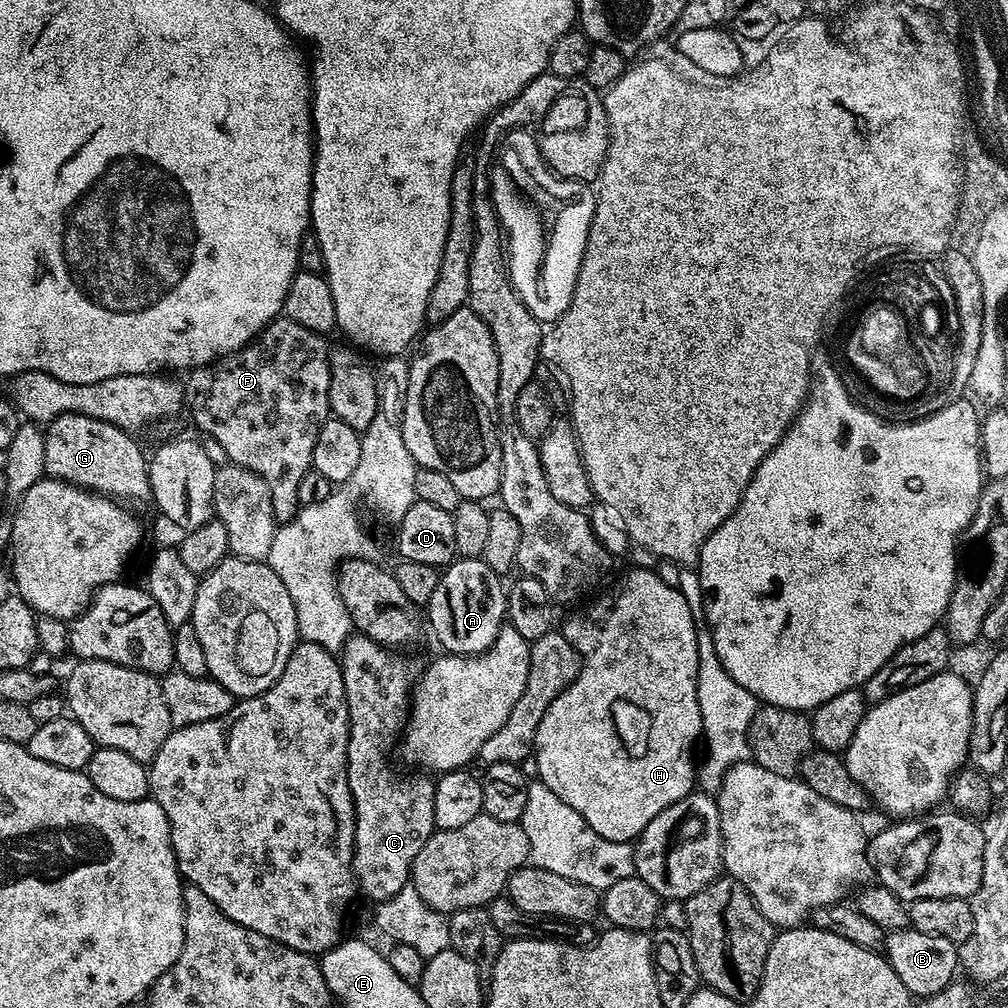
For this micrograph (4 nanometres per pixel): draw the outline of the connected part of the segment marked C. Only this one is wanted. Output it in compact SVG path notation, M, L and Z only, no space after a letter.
M353 634L338 656L348 707L348 785L356 807L356 846L352 873L356 876L357 889L365 892L372 902L394 898L398 890L410 883L412 863L414 858L418 858L418 850L422 850L424 843L437 831L434 822L436 780L428 774L392 776L388 769L388 751L392 748L392 739L401 735L407 721L412 689L418 679L415 662L402 653L363 634Z

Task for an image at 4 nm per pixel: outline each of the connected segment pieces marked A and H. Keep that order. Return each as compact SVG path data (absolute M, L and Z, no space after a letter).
M456 558L440 572L440 581L434 589L434 598L426 606L426 620L432 623L432 632L443 651L457 656L476 656L485 652L494 642L500 627L506 622L506 584L483 558Z
M632 568L632 569L630 569L630 570L629 570L629 572L628 572L628 573L626 573L626 574L625 574L625 576L624 576L624 577L622 577L622 578L621 578L621 580L620 580L620 581L618 581L618 582L617 582L617 584L616 584L616 585L614 585L614 586L613 586L613 588L612 588L612 589L610 589L610 590L609 590L609 592L604 592L604 593L603 593L603 592L604 592L604 591L601 591L601 592L600 592L600 593L599 593L599 595L597 595L597 596L596 596L596 597L595 597L595 598L592 598L592 599L596 599L596 598L597 598L597 600L592 600L592 599L589 599L589 600L588 600L588 601L587 601L587 603L585 603L585 604L584 604L584 605L583 605L583 606L580 606L580 607L584 607L584 606L585 606L585 608L580 608L580 607L577 607L577 608L576 608L576 609L575 609L575 610L572 610L572 611L576 611L576 610L577 610L577 612L572 612L572 613L570 613L570 614L569 614L569 616L568 616L568 617L566 617L566 618L565 618L565 620L564 620L564 625L562 625L562 631L563 631L563 634L564 634L564 637L565 637L565 638L566 638L566 642L570 642L570 646L574 646L574 650L575 650L575 651L576 651L576 652L577 652L577 653L578 653L578 655L580 655L580 673L579 673L579 674L578 674L578 675L576 675L576 677L575 677L575 678L574 678L574 682L570 682L570 686L566 686L566 687L565 687L565 688L564 688L564 689L563 689L563 690L562 690L562 694L558 694L558 698L554 698L554 702L550 702L550 706L549 706L549 707L548 707L548 709L547 709L547 710L546 710L546 714L542 714L542 720L541 720L541 721L540 721L540 722L538 722L538 730L537 730L537 731L536 731L536 747L535 747L535 749L534 749L534 761L535 761L535 760L536 760L536 772L537 772L537 774L538 774L538 775L540 775L540 776L537 776L537 777L538 777L538 780L539 780L539 783L541 783L541 784L545 784L545 785L546 785L546 786L547 786L547 788L549 788L549 789L550 789L550 790L554 790L554 794L558 794L558 798L562 798L562 802L566 802L566 806L570 806L570 807L572 807L572 809L574 809L574 810L578 810L578 814L582 814L582 818L583 818L583 819L584 819L584 821L586 821L586 822L587 822L587 823L588 823L588 825L589 825L589 826L590 826L590 830L594 830L594 834L598 834L598 835L599 835L599 836L601 836L601 837L602 837L602 838L610 838L610 842L622 842L622 843L623 843L623 844L627 844L627 843L629 843L629 842L632 842L632 841L635 841L635 839L636 839L636 837L638 837L638 836L640 836L640 835L641 835L641 834L642 834L642 830L646 830L646 825L648 825L648 823L650 823L650 818L654 818L654 814L658 814L658 813L660 813L660 812L661 812L661 811L662 811L662 810L666 810L666 806L670 806L670 805L671 805L671 804L673 804L673 803L674 803L674 802L678 802L678 801L679 801L679 800L685 800L685 799L686 799L686 797L688 797L688 796L691 796L691 795L692 795L692 793L693 793L693 791L694 791L694 785L695 785L695 784L696 784L696 770L697 770L697 767L698 767L698 764L697 764L697 761L696 761L696 760L695 760L695 759L694 759L694 760L693 760L693 761L692 761L692 751L694 751L694 750L695 750L695 748L696 748L696 751L697 751L697 748L698 748L698 745L699 745L699 744L700 744L700 743L701 743L701 740L702 740L702 714L701 714L701 713L700 713L700 711L699 711L699 710L698 710L698 694L697 694L697 693L696 693L696 679L697 679L697 678L698 678L698 642L697 642L697 641L696 641L696 637L697 637L697 635L698 635L698 629L696 629L696 628L698 628L698 621L696 621L696 619L695 619L695 618L693 618L693 617L692 617L692 615L691 615L691 614L690 614L690 606L689 606L689 605L688 605L688 603L687 603L687 602L686 602L686 598L685 598L685 597L684 597L684 596L683 596L683 595L682 595L682 594L681 594L681 592L680 592L680 590L679 590L679 587L677 587L677 585L676 585L676 584L675 584L675 583L672 583L672 584L667 584L667 582L666 582L666 581L664 581L664 580L663 580L663 578L662 578L662 577L660 577L660 576L659 576L659 574L658 574L658 573L656 573L656 572L651 572L651 570L650 570L650 569L648 569L648 568Z

